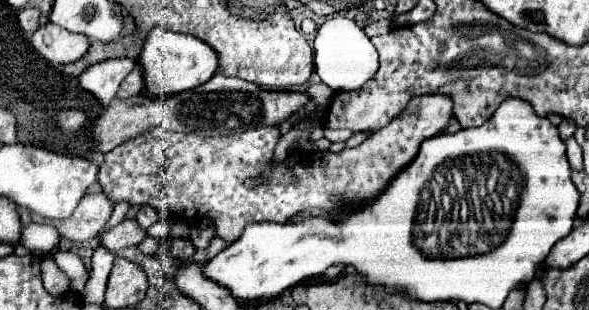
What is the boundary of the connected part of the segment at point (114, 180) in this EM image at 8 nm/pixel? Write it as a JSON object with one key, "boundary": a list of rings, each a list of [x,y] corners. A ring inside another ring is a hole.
{"boundary":[[[427,94],[427,96],[415,96],[407,110],[395,122],[385,126],[379,132],[369,134],[369,138],[355,146],[345,148],[341,152],[293,152],[283,162],[275,162],[275,146],[281,138],[279,130],[275,126],[255,128],[239,134],[227,134],[227,136],[211,136],[211,138],[199,138],[195,134],[183,134],[183,132],[165,132],[163,128],[151,128],[149,132],[135,136],[115,150],[105,154],[105,160],[99,168],[97,180],[103,186],[103,194],[117,204],[117,202],[129,202],[131,206],[153,206],[161,220],[179,218],[193,222],[193,216],[197,220],[209,218],[215,222],[215,232],[225,242],[235,242],[243,228],[251,222],[287,222],[295,214],[307,210],[307,208],[319,208],[321,212],[335,214],[337,204],[331,200],[331,196],[341,196],[343,204],[347,204],[349,210],[367,204],[365,200],[375,200],[379,194],[383,194],[391,180],[407,168],[417,152],[423,140],[437,136],[449,122],[451,122],[453,110],[451,100],[443,94]],[[247,180],[259,180],[255,188],[247,188]]]}

